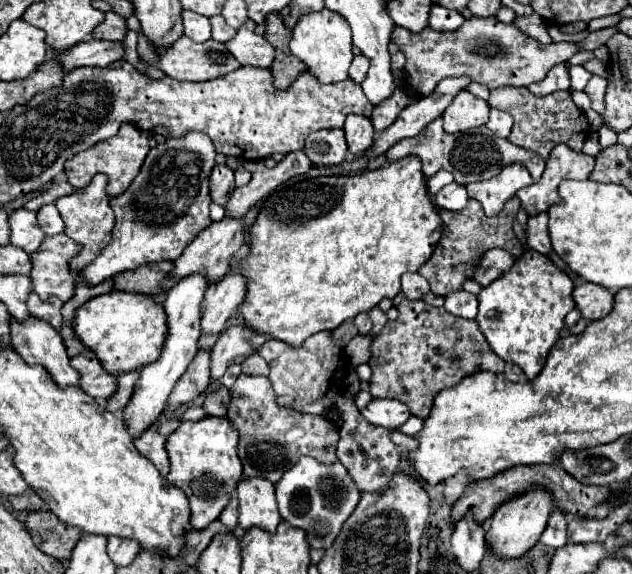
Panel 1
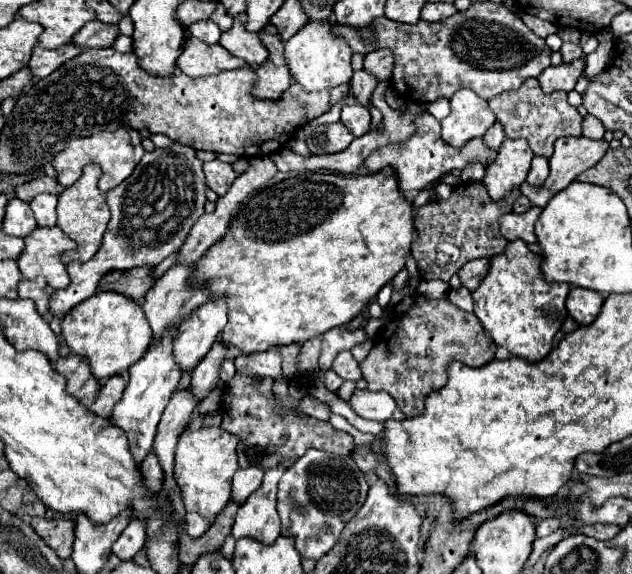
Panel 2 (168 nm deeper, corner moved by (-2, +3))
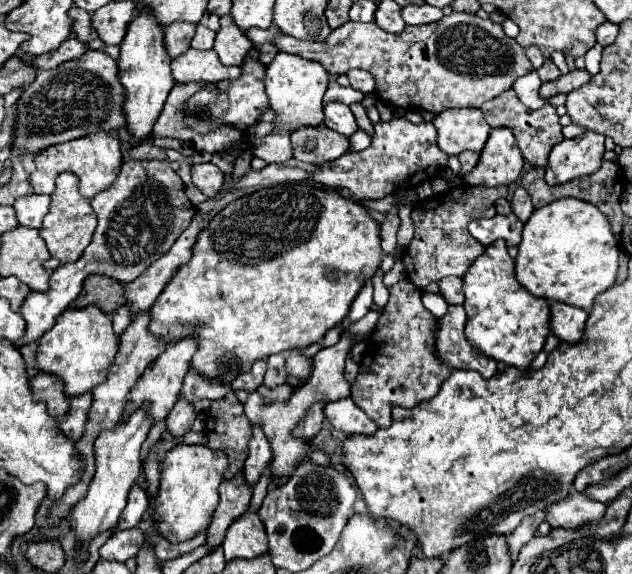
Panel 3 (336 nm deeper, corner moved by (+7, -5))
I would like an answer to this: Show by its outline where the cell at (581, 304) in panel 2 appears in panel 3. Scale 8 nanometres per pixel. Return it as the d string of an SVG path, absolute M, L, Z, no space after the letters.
M551 303L551 331L561 339L575 343L585 329L587 313L579 307L567 307L565 303Z

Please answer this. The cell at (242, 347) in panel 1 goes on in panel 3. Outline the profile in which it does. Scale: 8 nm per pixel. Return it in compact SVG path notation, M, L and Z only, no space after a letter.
M179 397L179 401L175 403L175 407L171 409L169 417L167 417L167 429L177 435L177 437L183 437L183 433L187 433L195 421L197 413L195 413L195 407L193 403L187 403L187 399Z

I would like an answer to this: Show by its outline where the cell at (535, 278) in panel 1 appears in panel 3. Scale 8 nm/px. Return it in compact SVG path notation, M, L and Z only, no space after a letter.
M503 239L495 241L485 249L485 253L467 269L463 277L467 327L465 335L473 347L479 347L483 355L513 365L521 371L531 367L531 361L543 349L547 335L551 333L551 309L547 299L531 295L515 279L515 261L507 253L507 243Z

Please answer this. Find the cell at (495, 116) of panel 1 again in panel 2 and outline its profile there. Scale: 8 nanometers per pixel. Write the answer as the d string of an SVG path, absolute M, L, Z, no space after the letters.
M496 123L496 125L492 125L492 129L486 131L486 135L482 139L484 139L484 143L486 143L488 149L498 151L498 147L500 147L500 143L504 139L504 129L500 127L500 123Z

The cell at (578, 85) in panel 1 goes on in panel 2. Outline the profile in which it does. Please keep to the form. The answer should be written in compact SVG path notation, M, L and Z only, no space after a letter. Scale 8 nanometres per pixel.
M604 29L600 33L596 33L596 39L600 41L598 49L594 53L590 53L586 57L586 71L584 75L586 77L592 77L592 75L598 75L600 71L604 71L612 59L612 51L614 51L614 35L610 29Z

